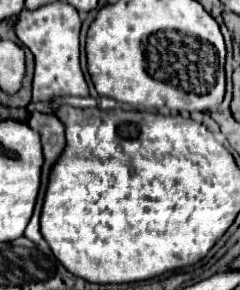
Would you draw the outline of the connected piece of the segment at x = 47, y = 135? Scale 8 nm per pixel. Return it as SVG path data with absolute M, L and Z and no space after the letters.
M32 112L28 124L40 132L42 136L42 146L44 146L44 178L48 178L52 166L56 164L56 160L62 156L64 148L66 148L66 136L64 136L64 124L60 122L60 118L52 112Z

